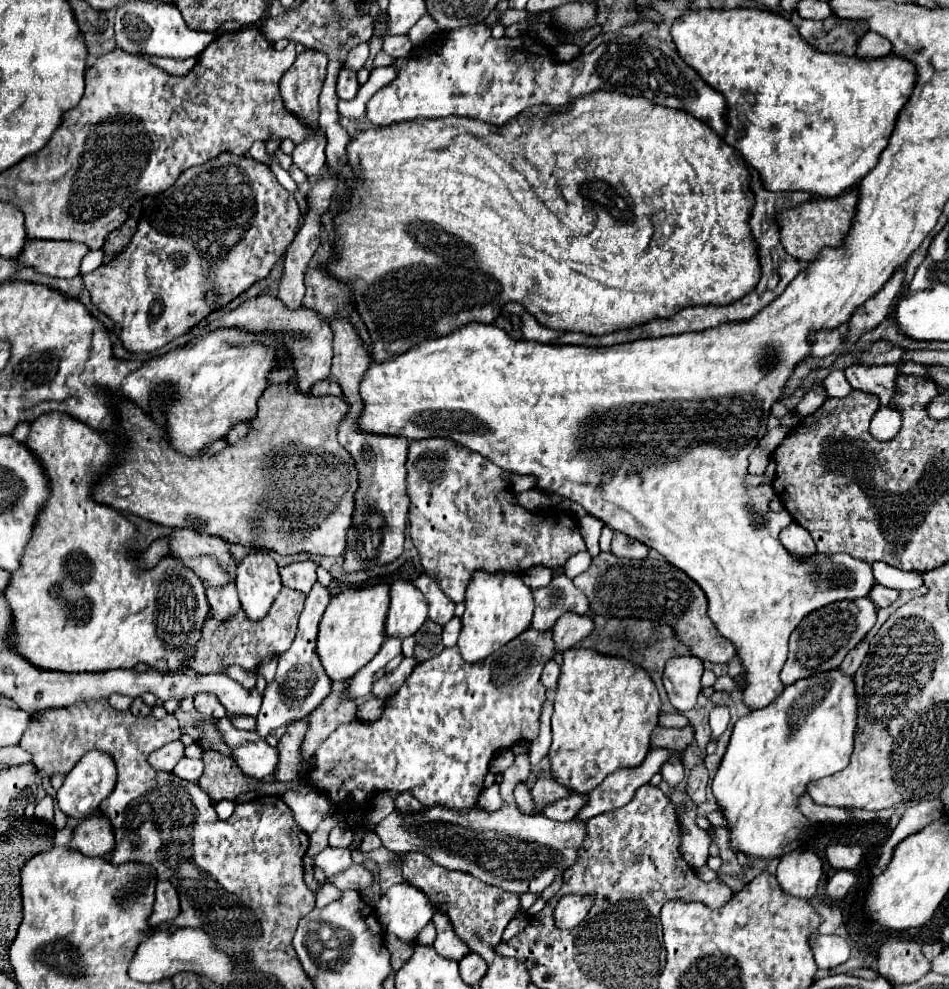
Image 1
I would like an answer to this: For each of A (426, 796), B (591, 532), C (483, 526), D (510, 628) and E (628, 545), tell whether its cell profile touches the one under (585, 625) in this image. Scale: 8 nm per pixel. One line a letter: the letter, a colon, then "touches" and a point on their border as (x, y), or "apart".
A: touches (552, 642)
B: apart
C: apart
D: apart
E: apart

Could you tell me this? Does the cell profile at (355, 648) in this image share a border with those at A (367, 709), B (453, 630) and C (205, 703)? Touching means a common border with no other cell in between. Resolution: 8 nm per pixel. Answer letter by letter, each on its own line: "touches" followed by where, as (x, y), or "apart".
A: apart
B: apart
C: apart

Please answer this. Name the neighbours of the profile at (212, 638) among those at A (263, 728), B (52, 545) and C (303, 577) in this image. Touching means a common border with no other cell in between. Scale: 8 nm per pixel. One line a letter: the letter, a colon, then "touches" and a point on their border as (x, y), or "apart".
A: touches (296, 627)
B: touches (196, 645)
C: touches (295, 590)

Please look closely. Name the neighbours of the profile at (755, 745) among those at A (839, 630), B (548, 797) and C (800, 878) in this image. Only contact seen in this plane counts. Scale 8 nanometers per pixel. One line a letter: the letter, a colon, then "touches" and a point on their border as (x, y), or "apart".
A: touches (812, 675)
B: apart
C: touches (791, 852)

